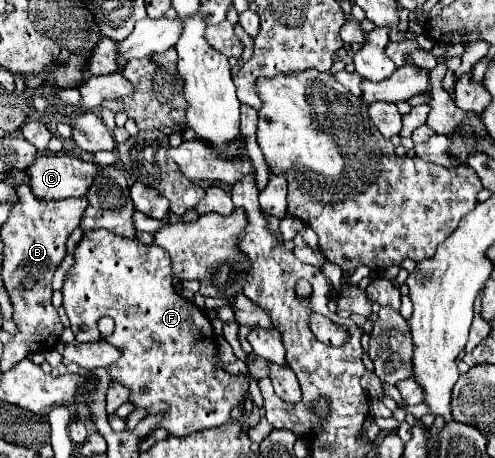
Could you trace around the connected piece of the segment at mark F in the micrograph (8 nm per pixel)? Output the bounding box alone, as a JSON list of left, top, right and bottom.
[61,229,249,437]

